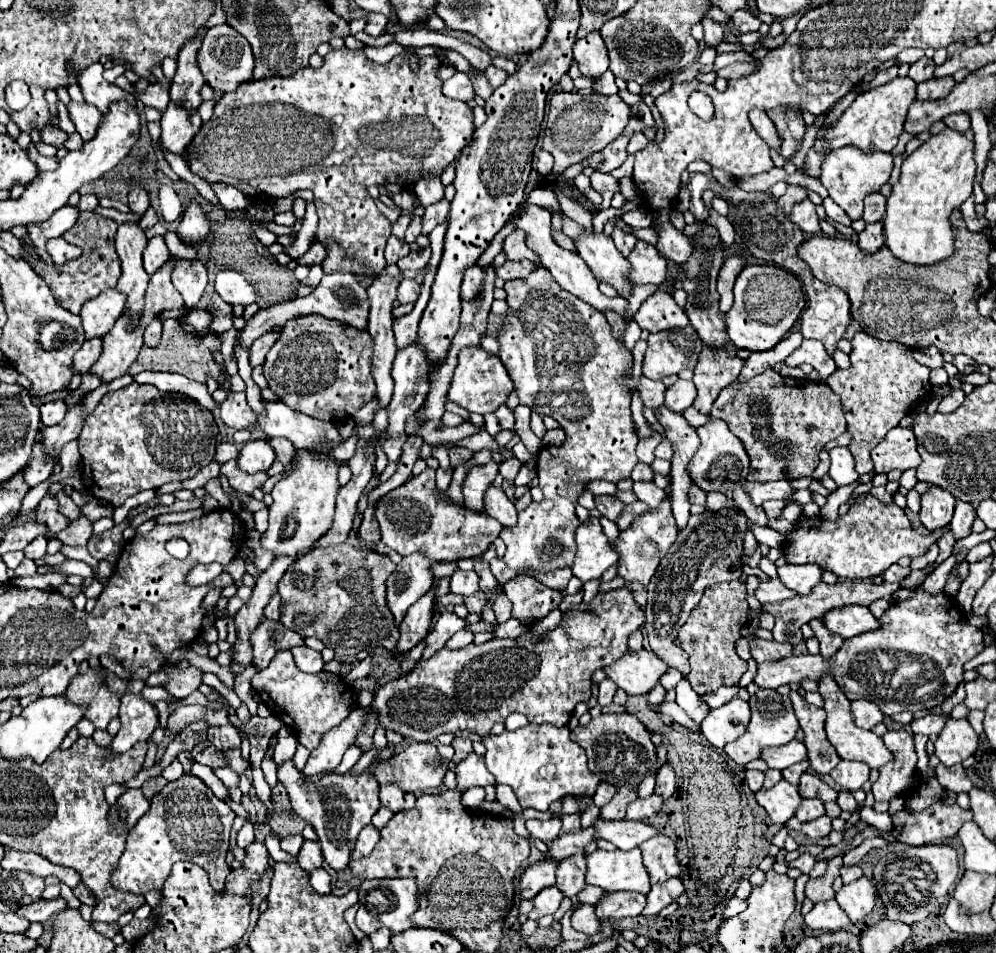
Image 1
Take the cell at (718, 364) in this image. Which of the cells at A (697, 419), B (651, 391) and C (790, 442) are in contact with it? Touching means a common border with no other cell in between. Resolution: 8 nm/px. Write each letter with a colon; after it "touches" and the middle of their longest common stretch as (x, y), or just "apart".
A: touches (699, 410)
B: apart
C: touches (719, 394)

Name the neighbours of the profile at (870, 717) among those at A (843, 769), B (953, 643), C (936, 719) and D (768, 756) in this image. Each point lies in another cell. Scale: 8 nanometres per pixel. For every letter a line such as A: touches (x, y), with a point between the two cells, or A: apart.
A: apart
B: touches (872, 704)
C: apart
D: apart

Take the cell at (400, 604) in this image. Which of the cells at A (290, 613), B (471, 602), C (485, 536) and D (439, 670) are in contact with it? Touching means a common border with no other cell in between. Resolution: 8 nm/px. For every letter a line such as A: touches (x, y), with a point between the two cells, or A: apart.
A: touches (386, 597)
B: apart
C: touches (420, 552)
D: apart

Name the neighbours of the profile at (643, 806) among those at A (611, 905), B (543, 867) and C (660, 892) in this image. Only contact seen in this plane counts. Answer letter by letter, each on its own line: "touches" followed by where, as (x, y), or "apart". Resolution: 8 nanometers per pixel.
A: apart
B: apart
C: apart

